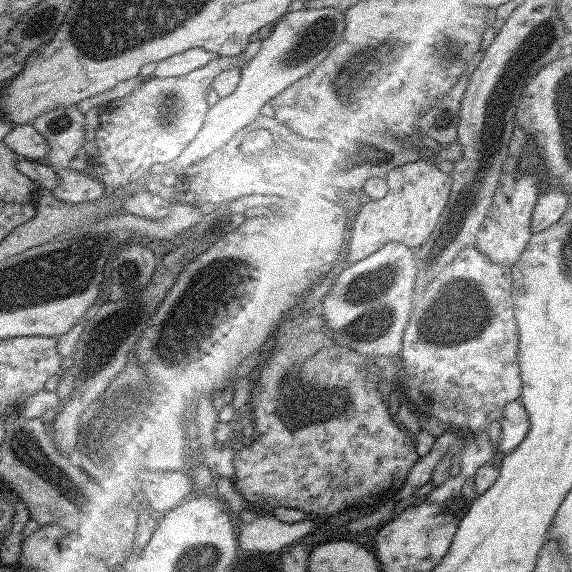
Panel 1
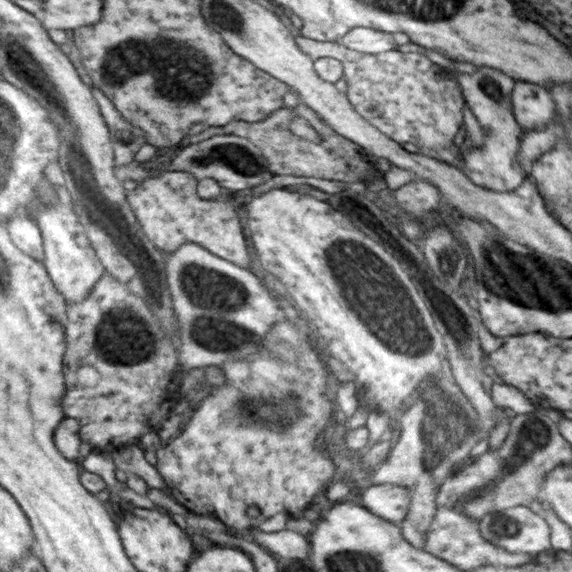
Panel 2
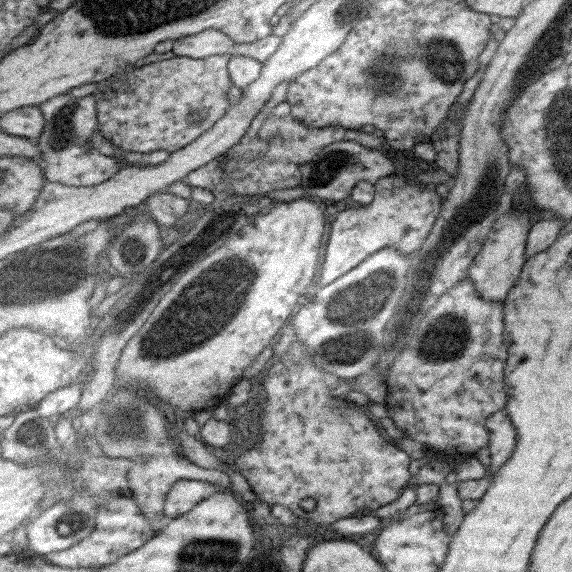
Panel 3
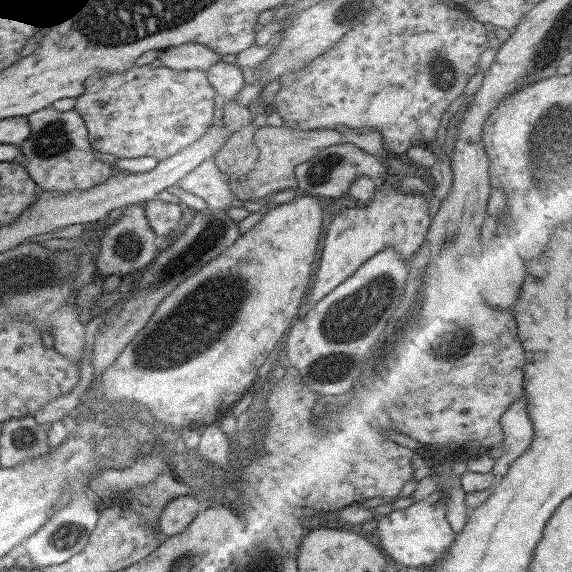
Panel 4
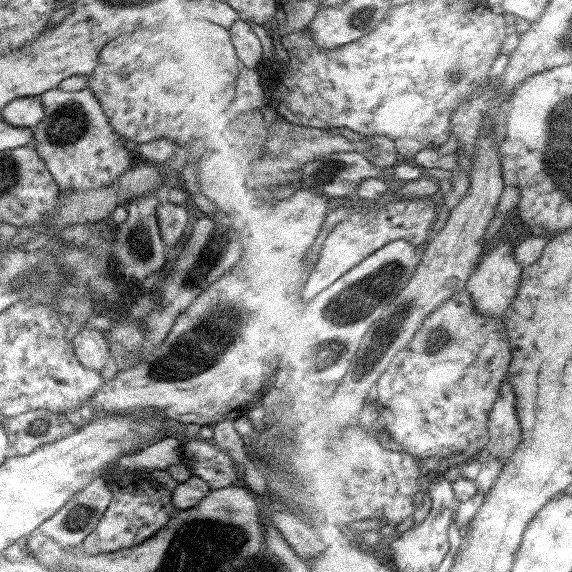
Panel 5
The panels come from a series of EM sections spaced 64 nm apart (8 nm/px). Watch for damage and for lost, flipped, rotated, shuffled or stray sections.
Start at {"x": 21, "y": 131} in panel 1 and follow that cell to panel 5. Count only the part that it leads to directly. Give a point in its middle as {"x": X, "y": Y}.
{"x": 27, "y": 111}

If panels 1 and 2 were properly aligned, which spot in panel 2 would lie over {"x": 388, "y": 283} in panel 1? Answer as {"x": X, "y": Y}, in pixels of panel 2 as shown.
{"x": 197, "y": 287}

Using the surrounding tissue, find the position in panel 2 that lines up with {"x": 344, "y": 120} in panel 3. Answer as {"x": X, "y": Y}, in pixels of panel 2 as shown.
{"x": 224, "y": 117}

